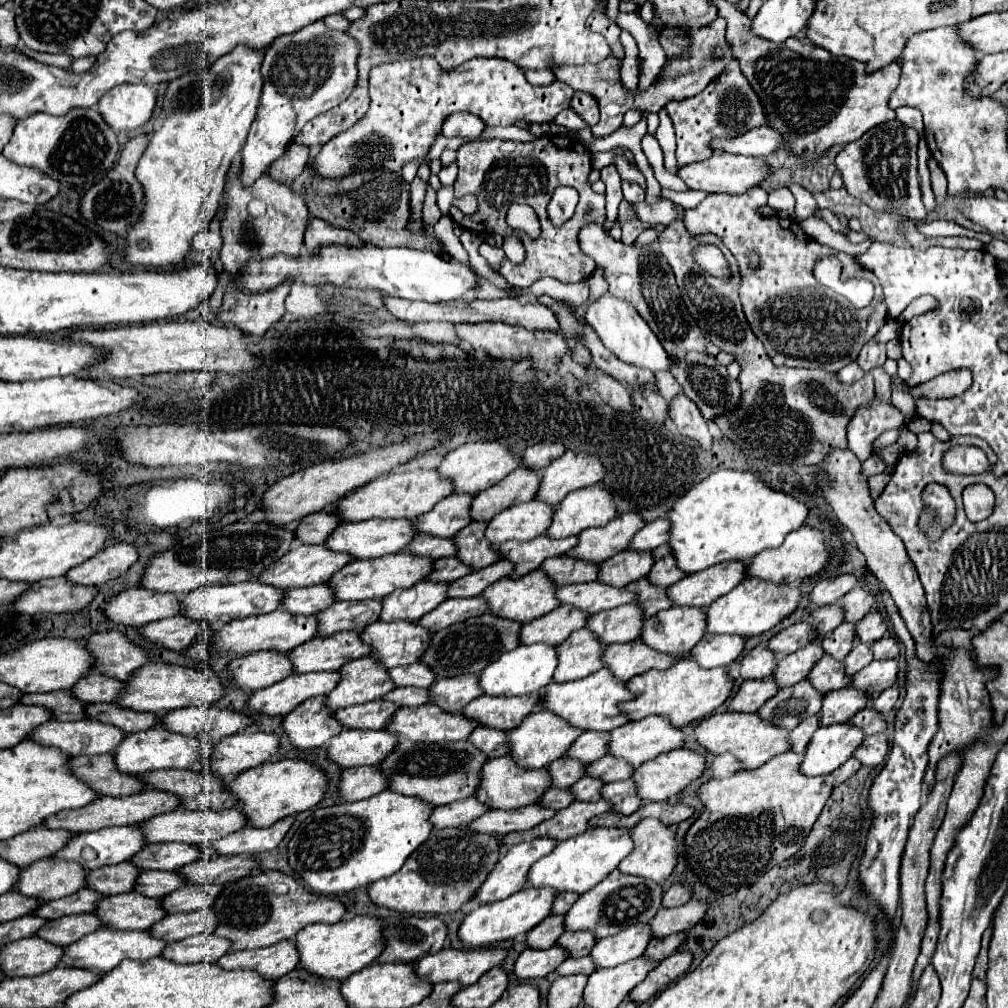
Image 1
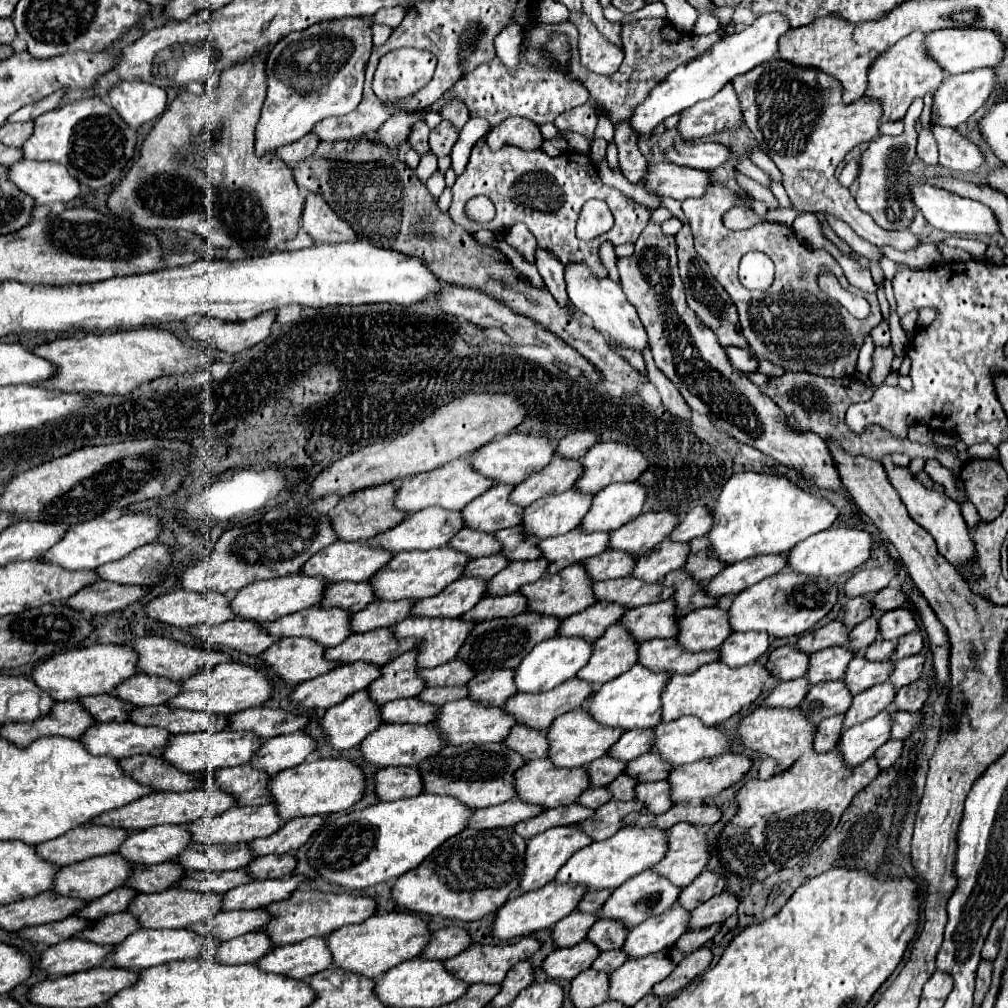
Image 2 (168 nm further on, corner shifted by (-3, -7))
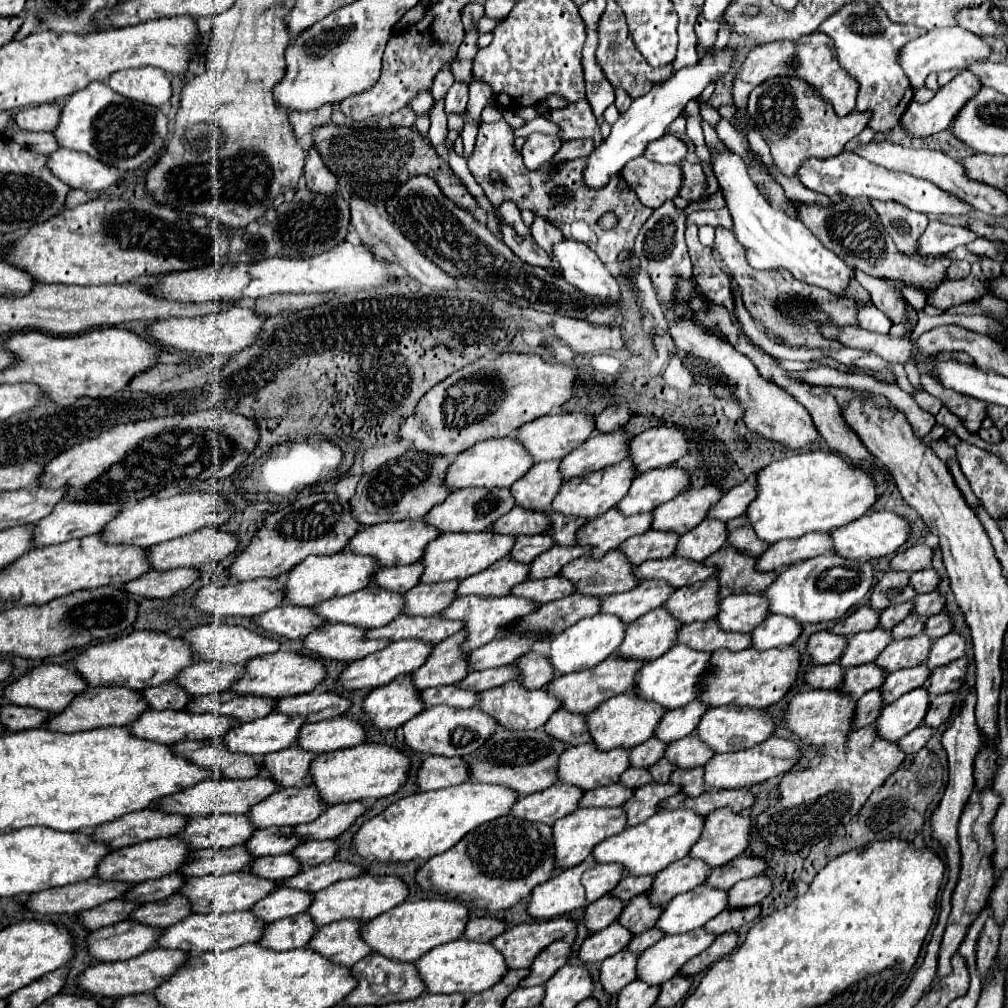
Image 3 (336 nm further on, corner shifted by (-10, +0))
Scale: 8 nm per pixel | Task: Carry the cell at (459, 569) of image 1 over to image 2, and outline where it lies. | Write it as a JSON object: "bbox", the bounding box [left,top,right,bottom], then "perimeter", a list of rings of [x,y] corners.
{"bbox":[462,554,508,580],"perimeter":[[[492,554],[492,556],[476,558],[476,560],[470,560],[464,566],[462,576],[468,576],[468,578],[486,578],[488,580],[494,574],[498,574],[502,568],[506,568],[506,564],[508,564],[508,560],[502,554]]]}

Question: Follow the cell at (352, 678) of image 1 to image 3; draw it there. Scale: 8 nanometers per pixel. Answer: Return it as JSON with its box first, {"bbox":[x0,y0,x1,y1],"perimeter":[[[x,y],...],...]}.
{"bbox":[413,631,469,689],"perimeter":[[[459,631],[443,639],[441,643],[435,645],[427,663],[417,671],[413,671],[413,683],[419,689],[451,685],[451,683],[459,683],[459,679],[465,679],[465,675],[469,673],[465,655],[469,653],[461,651],[461,639],[465,639],[465,631]]]}

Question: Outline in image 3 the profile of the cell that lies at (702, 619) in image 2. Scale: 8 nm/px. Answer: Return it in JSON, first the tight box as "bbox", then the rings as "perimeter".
{"bbox":[717,593,769,631],"perimeter":[[[743,593],[729,595],[721,601],[721,611],[717,615],[719,623],[727,631],[753,631],[753,627],[761,625],[769,617],[769,607],[765,607],[765,599],[761,593]]]}

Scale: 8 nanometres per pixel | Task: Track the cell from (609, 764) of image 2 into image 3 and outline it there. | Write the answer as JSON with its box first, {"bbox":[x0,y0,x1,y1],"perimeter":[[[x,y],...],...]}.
{"bbox":[631,739,669,767],"perimeter":[[[649,739],[637,747],[631,749],[631,767],[651,767],[655,765],[659,759],[663,759],[665,755],[665,747],[669,747],[667,743],[661,743],[659,739]]]}

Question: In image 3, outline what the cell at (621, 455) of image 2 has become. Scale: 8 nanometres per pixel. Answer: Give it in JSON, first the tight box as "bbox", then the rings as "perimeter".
{"bbox":[629,427,689,473],"perimeter":[[[653,427],[643,431],[641,435],[635,435],[629,443],[629,459],[637,463],[637,469],[641,473],[657,467],[673,465],[685,451],[689,437],[681,427]]]}

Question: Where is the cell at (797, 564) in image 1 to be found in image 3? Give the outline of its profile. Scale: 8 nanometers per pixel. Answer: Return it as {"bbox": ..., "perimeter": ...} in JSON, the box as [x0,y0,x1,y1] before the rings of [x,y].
{"bbox":[831,511,911,561],"perimeter":[[[869,511],[861,519],[855,519],[853,523],[831,531],[831,537],[835,543],[833,553],[847,557],[847,559],[865,559],[865,561],[879,559],[883,555],[895,553],[909,539],[909,531],[911,527],[905,517],[889,513],[889,511]]]}

